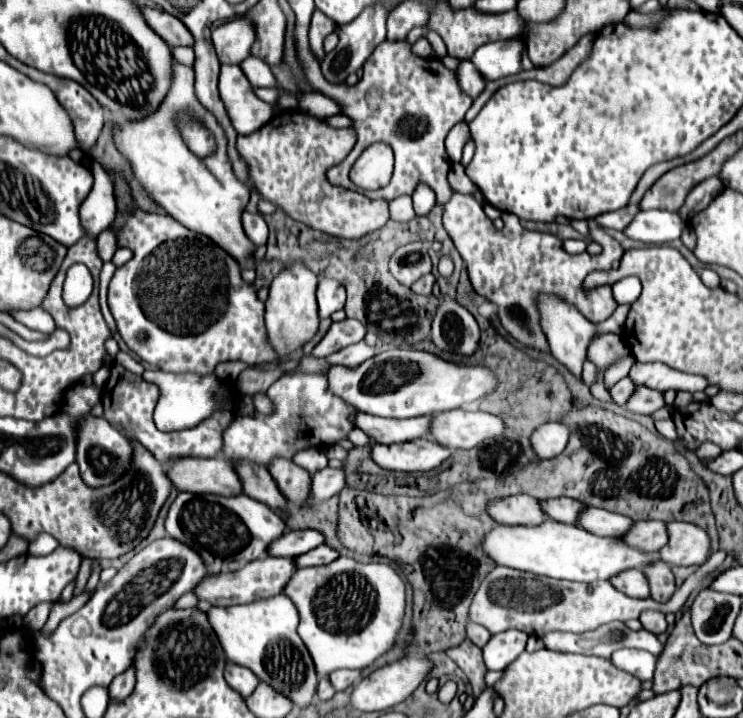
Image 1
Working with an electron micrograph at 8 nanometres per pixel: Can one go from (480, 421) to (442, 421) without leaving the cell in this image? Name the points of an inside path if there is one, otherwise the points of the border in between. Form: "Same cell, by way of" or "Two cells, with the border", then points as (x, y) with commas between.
Same cell, by way of (461, 421)

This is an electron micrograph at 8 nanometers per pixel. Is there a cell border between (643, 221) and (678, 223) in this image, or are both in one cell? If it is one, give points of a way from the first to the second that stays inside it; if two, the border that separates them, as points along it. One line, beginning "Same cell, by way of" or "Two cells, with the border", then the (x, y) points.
Same cell, by way of (663, 223)

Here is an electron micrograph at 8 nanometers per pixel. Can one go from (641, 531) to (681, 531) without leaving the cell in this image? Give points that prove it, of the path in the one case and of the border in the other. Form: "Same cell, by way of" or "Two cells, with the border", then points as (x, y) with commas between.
Two cells, with the border (656, 555), (658, 553), (658, 550), (660, 550), (660, 548), (664, 546), (666, 542), (668, 542), (666, 523)

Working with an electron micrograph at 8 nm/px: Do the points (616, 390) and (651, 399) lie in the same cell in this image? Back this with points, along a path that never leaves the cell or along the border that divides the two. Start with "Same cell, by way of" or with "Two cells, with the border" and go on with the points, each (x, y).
Two cells, with the border (625, 406), (628, 403), (628, 400), (632, 397), (632, 394), (636, 391), (637, 385)

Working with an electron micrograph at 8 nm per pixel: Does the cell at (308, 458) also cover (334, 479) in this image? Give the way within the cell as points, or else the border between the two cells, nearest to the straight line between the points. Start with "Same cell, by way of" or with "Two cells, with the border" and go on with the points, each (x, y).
Two cells, with the border (311, 475), (315, 474), (318, 470), (323, 470), (324, 468), (327, 468), (331, 464)

